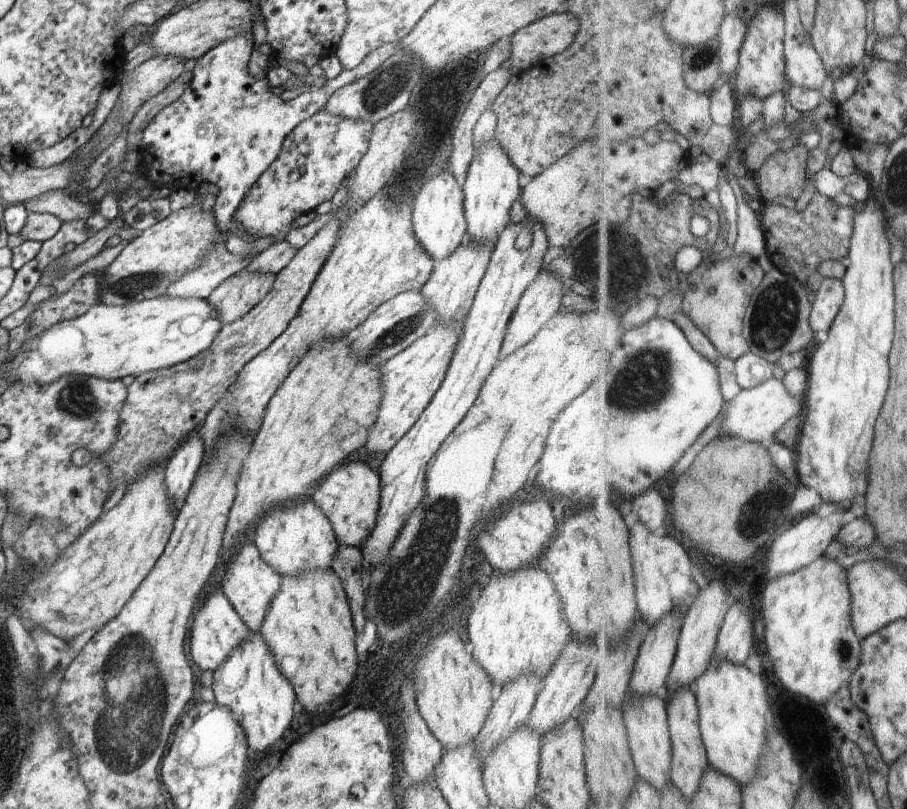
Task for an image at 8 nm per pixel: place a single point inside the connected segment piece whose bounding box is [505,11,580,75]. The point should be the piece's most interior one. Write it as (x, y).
(548, 36)

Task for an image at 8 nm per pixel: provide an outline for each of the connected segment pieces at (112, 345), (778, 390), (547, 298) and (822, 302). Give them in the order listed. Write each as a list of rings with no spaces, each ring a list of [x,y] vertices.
[[[162,295],[124,306],[100,302],[89,308],[82,316],[70,321],[60,321],[28,343],[24,342],[12,359],[12,368],[9,368],[8,372],[5,371],[1,377],[11,384],[16,381],[48,384],[64,375],[86,375],[87,378],[106,380],[122,379],[126,376],[137,377],[148,371],[165,369],[190,360],[216,340],[223,326],[221,316],[217,315],[217,308],[213,307],[208,299]]]
[[[772,377],[766,384],[760,385],[759,387],[743,389],[736,398],[726,403],[723,414],[726,413],[727,416],[725,417],[723,433],[725,435],[738,435],[746,440],[771,444],[786,424],[788,424],[790,420],[800,416],[800,413],[806,413],[807,408],[808,396],[793,393],[784,378]]]
[[[550,269],[540,271],[524,291],[516,310],[512,313],[499,352],[499,354],[502,354],[502,358],[510,356],[514,350],[528,344],[538,334],[538,331],[560,310],[560,304],[562,304],[560,300],[562,300],[561,276]]]
[[[828,277],[823,287],[816,294],[811,323],[815,332],[830,334],[834,323],[841,313],[847,299],[844,279]]]

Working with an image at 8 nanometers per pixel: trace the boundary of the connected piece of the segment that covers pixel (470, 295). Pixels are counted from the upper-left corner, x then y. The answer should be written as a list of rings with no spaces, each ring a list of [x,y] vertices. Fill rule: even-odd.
[[[468,242],[457,246],[446,258],[435,262],[429,278],[424,283],[424,286],[422,286],[420,292],[424,295],[426,300],[435,307],[436,313],[438,313],[438,316],[436,316],[436,324],[439,325],[440,323],[449,323],[454,319],[460,320],[466,318],[466,314],[468,314],[473,305],[477,288],[487,269],[489,258],[493,251],[492,248],[494,248],[494,246],[486,247],[484,243]]]

